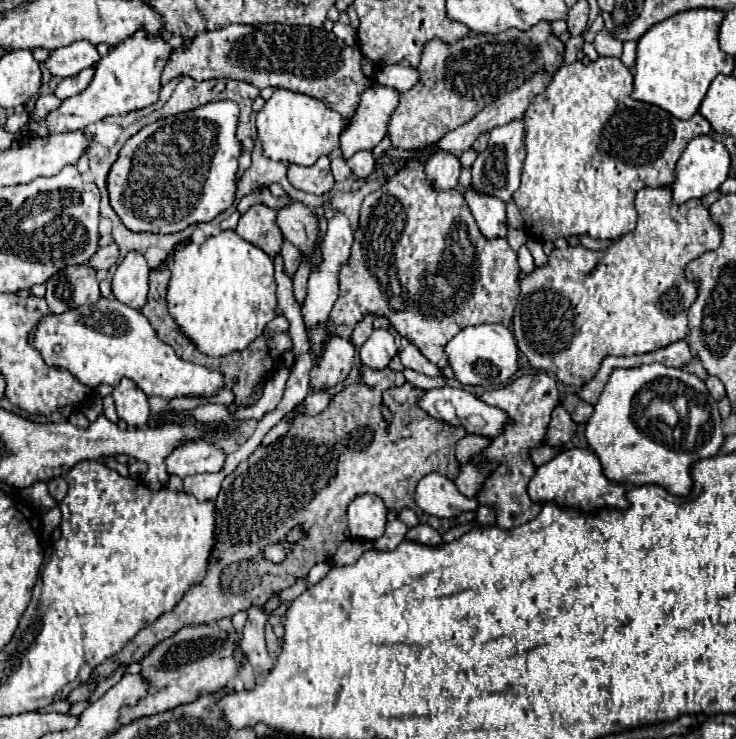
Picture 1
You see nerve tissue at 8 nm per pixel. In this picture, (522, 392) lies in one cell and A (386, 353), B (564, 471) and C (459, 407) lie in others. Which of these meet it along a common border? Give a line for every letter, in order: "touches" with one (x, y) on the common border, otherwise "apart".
A: apart
B: touches (527, 490)
C: touches (499, 409)

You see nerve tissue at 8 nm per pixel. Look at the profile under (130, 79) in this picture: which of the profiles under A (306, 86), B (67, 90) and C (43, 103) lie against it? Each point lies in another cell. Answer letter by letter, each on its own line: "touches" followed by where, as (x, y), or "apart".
A: touches (166, 61)
B: touches (84, 89)
C: touches (48, 113)

